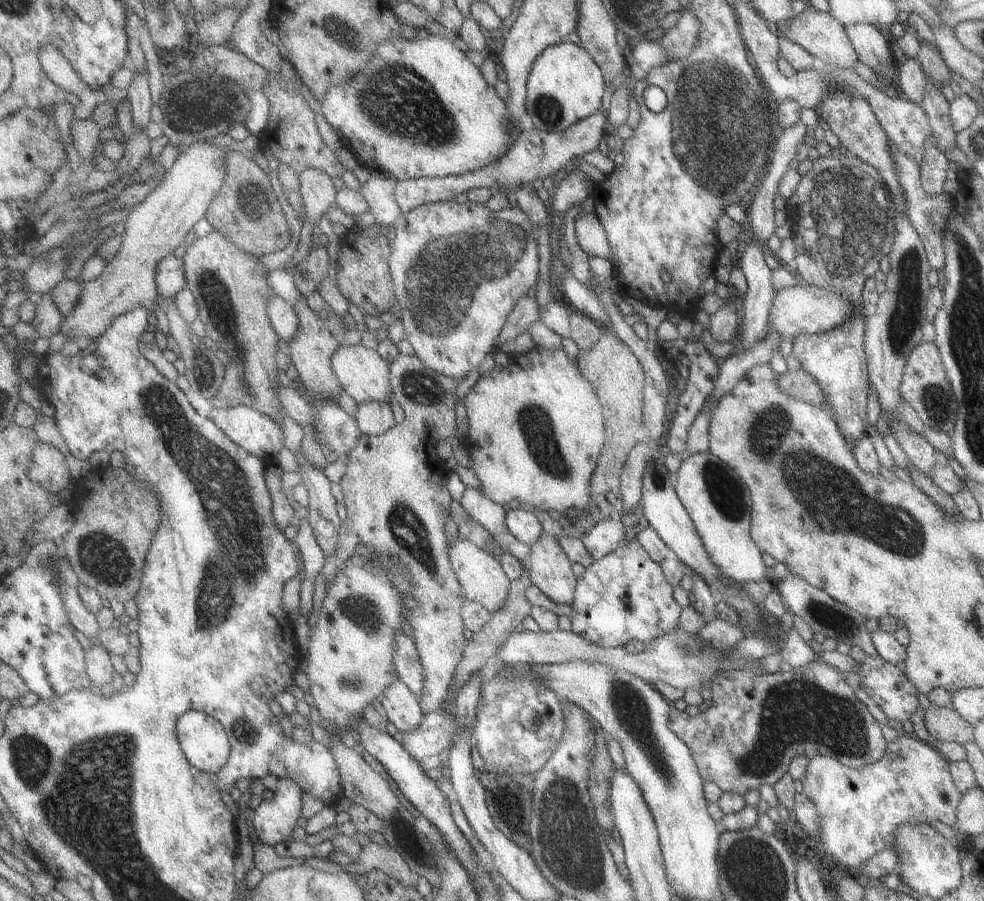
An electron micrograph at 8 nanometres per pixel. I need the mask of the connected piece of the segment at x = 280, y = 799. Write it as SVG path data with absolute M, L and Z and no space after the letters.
M294 778L279 779L275 797L254 810L252 823L262 842L273 847L294 839L294 830L302 816L304 792Z

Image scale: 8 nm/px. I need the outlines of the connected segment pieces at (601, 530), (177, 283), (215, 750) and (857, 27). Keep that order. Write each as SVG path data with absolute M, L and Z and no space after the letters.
M600 520L579 539L596 561L627 542L626 528L622 521Z
M174 253L167 256L158 267L158 290L166 299L175 298L188 287L186 263Z
M188 711L178 723L181 745L190 762L204 772L222 772L233 752L225 724L207 711Z
M866 23L846 24L844 26L858 60L873 72L884 72L888 78L897 78L896 63L892 60L891 40L881 28Z

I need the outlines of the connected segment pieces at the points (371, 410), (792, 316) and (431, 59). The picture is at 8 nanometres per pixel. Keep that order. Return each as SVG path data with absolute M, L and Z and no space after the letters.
M369 402L359 406L358 422L363 434L381 435L398 424L390 403Z
M802 284L792 288L776 291L774 302L770 306L768 322L770 328L778 330L784 337L795 337L801 334L820 334L838 328L850 318L854 304L836 292L814 285Z
M409 34L402 38L396 38L396 40L382 42L382 46L378 48L374 60L370 60L370 64L366 64L366 70L364 72L358 72L358 76L354 76L354 80L348 80L346 84L334 84L330 88L330 94L326 96L326 100L321 101L321 105L321 110L324 116L326 116L326 120L336 130L342 132L347 138L347 141L349 141L348 146L364 164L368 164L375 173L379 171L379 175L394 176L400 181L418 177L460 176L477 171L508 154L514 144L517 143L518 135L522 131L520 121L514 122L514 120L510 120L509 108L506 102L496 94L495 87L488 86L484 82L482 73L474 66L474 62L468 58L466 47L461 42L452 42L452 38L442 38L442 36L430 35L418 38L416 35Z

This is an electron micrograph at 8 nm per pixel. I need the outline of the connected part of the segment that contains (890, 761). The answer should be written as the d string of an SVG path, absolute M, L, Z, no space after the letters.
M900 732L897 738L886 745L886 752L878 762L864 768L850 768L839 760L826 755L809 758L806 774L801 780L804 796L814 804L818 812L820 830L810 845L828 863L836 868L849 871L857 870L866 860L894 844L894 834L902 824L920 824L920 822L942 823L951 827L956 820L958 803L962 792L954 786L950 774L949 761L927 742L915 735Z

